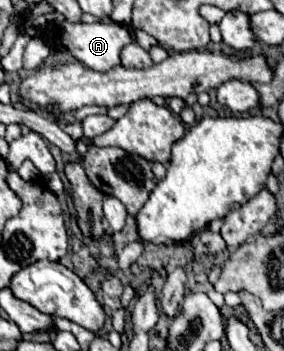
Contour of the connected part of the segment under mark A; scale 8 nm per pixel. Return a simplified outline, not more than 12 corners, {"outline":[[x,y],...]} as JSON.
{"outline":[[62,22],[60,42],[82,64],[120,64],[132,32],[116,22]]}

